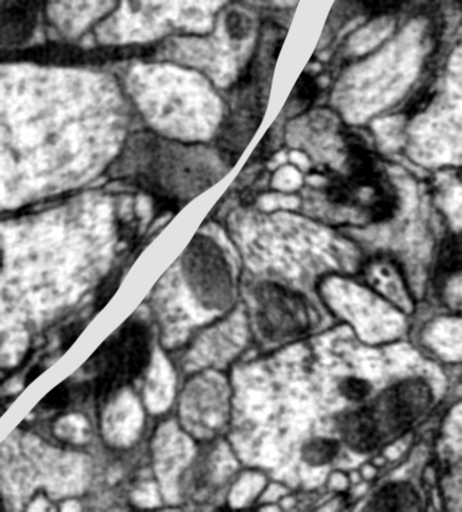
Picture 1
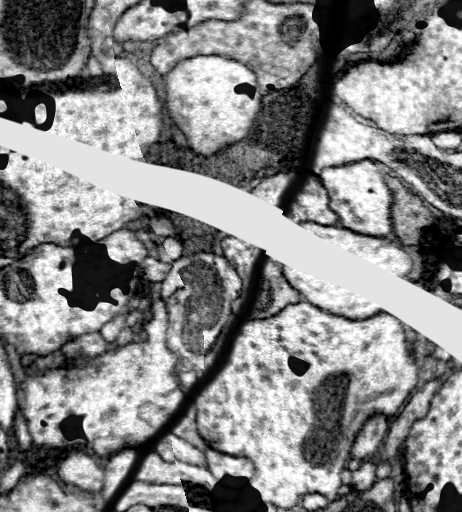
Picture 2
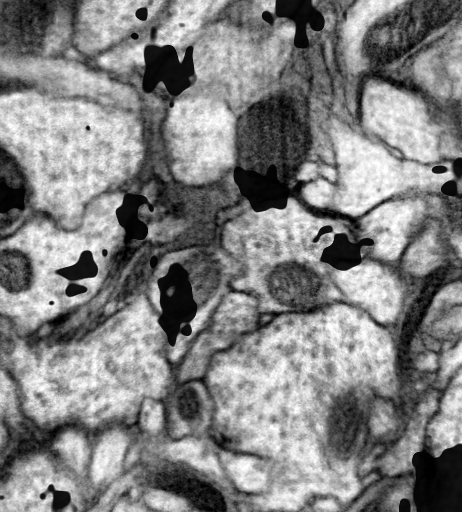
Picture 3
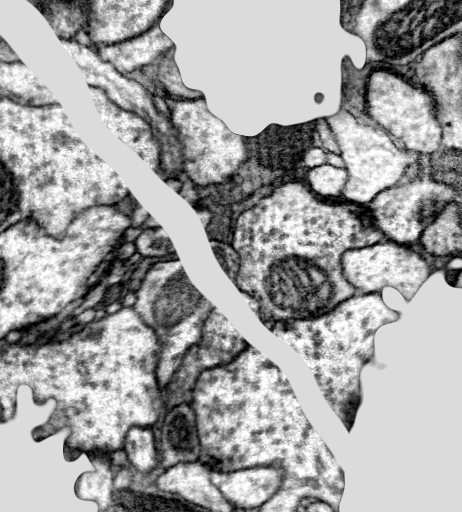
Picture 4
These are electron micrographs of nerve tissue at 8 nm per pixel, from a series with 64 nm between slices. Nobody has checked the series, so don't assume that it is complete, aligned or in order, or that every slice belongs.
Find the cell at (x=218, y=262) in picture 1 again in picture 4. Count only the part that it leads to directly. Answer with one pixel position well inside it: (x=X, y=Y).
(x=180, y=292)

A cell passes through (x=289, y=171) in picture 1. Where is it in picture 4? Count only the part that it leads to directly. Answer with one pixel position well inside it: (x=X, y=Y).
(x=327, y=181)

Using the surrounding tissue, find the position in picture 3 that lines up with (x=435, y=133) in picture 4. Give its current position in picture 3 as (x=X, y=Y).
(x=430, y=141)

